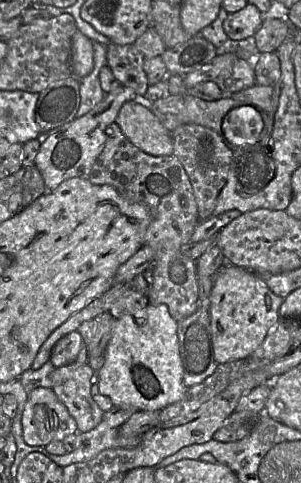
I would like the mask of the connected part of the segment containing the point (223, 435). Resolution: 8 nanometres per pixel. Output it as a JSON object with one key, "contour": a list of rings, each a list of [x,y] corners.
{"contour":[[[251,410],[233,411],[213,438],[219,442],[235,442],[249,435],[259,424],[261,413]]]}

